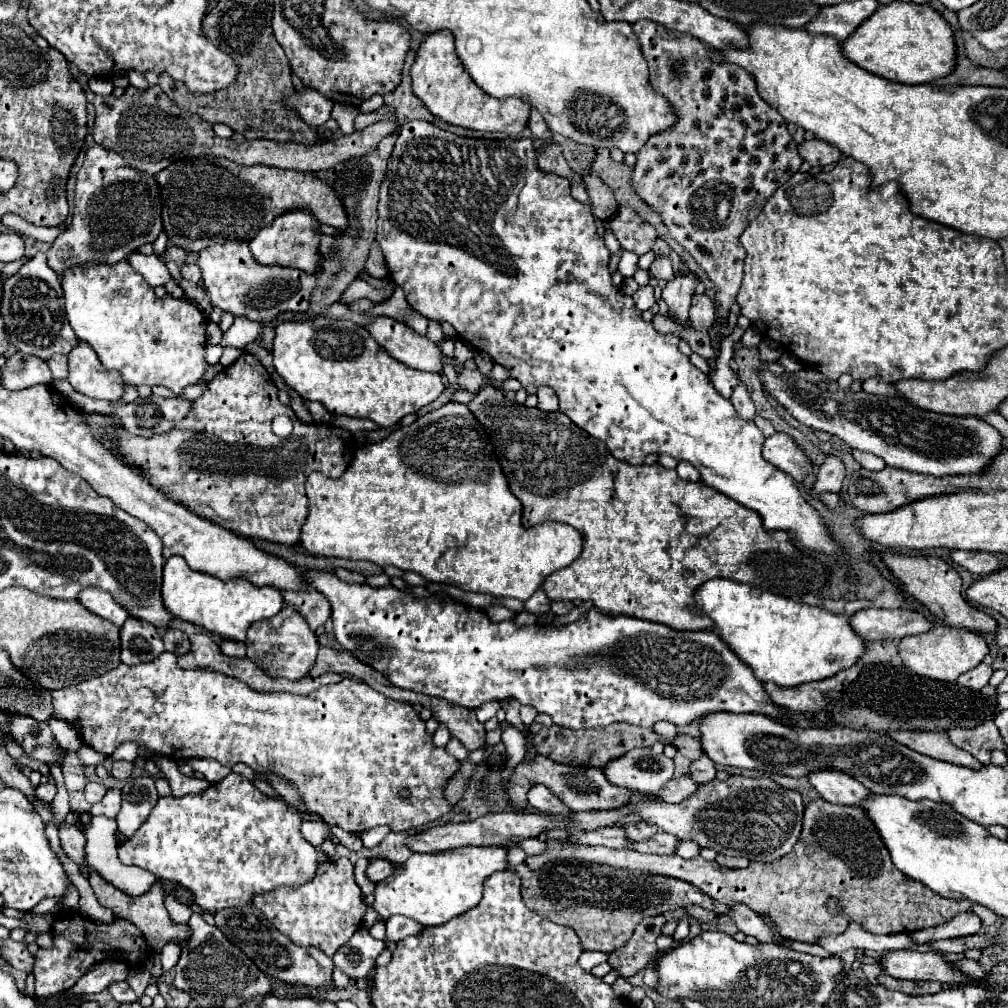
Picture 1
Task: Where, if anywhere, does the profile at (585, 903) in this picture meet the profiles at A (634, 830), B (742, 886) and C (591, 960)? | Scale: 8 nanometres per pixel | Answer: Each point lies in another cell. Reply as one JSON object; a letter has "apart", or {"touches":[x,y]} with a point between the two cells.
{"A":"apart","B":{"touches":[632,870]},"C":{"touches":[598,950]}}

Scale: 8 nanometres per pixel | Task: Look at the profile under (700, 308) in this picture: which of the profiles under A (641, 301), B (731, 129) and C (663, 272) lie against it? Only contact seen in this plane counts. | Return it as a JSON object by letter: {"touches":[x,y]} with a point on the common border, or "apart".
{"A":"apart","B":{"touches":[716,306]},"C":"apart"}

